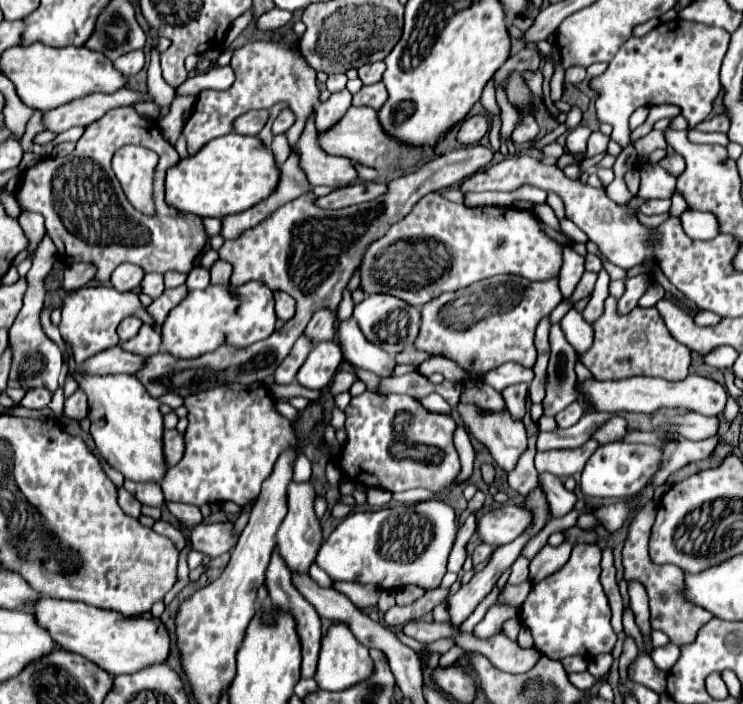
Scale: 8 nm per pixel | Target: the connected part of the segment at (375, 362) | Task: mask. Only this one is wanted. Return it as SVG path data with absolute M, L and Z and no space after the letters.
M355 319L341 321L339 327L339 339L341 339L341 351L343 357L361 369L367 369L379 377L391 377L395 369L395 357L387 355L381 347L375 347L365 339L365 335L359 331L359 325Z

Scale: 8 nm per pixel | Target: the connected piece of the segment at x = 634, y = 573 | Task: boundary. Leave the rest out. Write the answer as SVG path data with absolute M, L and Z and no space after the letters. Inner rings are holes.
M649 501L629 523L629 533L623 545L623 579L629 581L639 581L647 595L649 595L649 607L651 607L651 627L653 629L661 629L671 643L675 645L685 645L691 643L697 635L697 631L713 619L713 615L709 615L709 611L695 607L687 601L681 599L679 591L683 589L683 571L675 565L655 565L649 559L647 553L647 543L649 543L649 533L655 521L655 513L657 513L657 503ZM681 587L681 589L679 589Z

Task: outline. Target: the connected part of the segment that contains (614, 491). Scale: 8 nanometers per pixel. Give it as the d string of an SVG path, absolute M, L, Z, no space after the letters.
M605 443L601 445L591 459L587 461L583 473L581 473L581 493L585 497L633 497L637 495L657 473L659 465L663 461L663 451L655 445L641 445L641 443Z

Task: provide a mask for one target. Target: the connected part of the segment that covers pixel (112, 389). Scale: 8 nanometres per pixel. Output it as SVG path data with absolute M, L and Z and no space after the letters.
M77 369L71 371L71 377L77 381L79 391L83 391L87 395L89 401L89 433L95 439L97 449L101 451L101 455L105 457L105 461L123 473L123 477L131 479L131 481L155 481L161 483L167 465L165 465L165 457L163 457L163 415L159 411L159 399L151 399L151 395L147 395L147 389L139 383L139 379L135 379L135 375L81 375Z

